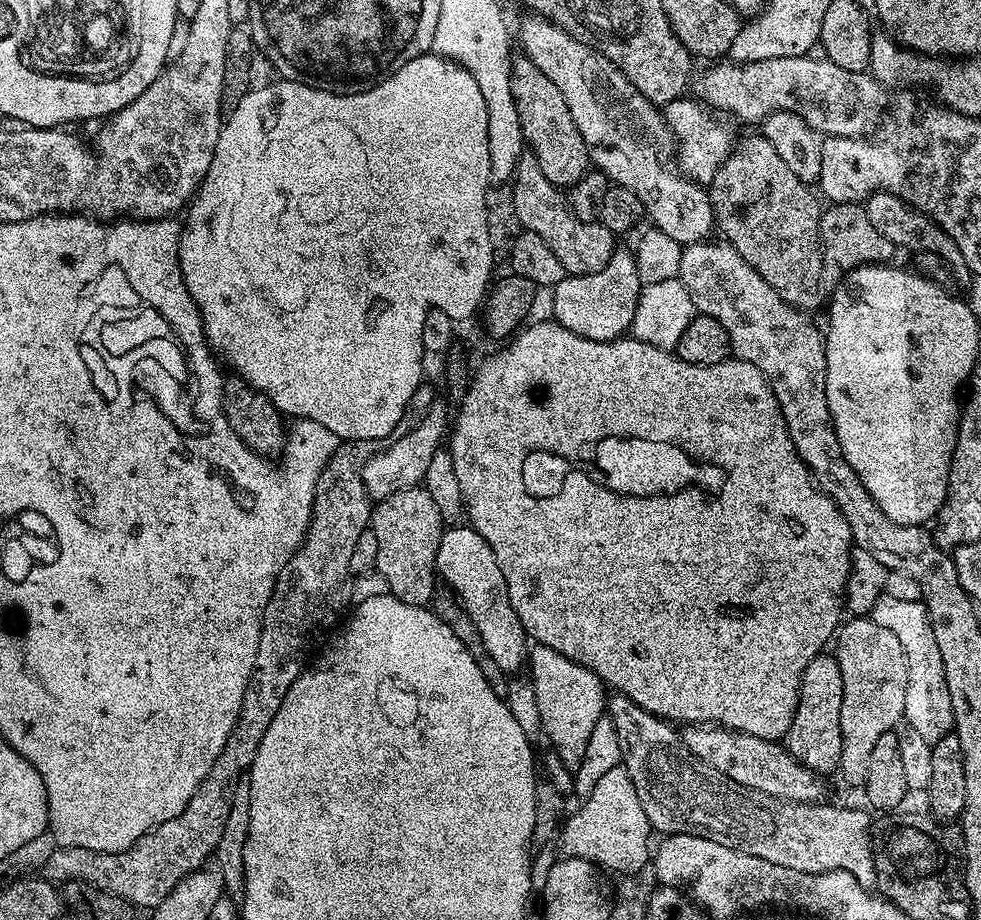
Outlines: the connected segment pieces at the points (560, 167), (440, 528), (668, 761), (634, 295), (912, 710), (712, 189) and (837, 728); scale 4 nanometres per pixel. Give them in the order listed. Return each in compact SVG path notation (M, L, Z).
M527 58L511 61L510 79L514 90L514 106L518 106L518 122L522 122L524 143L538 158L538 166L542 166L542 174L550 178L550 182L561 190L567 190L577 184L590 171L588 147L578 134L578 126L566 106L566 98L562 98L562 90L534 66Z
M422 486L398 490L398 494L390 494L373 507L370 529L374 532L374 538L378 538L378 560L375 571L380 572L382 578L386 578L391 595L407 604L421 606L427 605L435 597L438 591L436 559L445 527L446 522L438 506L434 506L434 498L430 498L430 494Z
M619 694L607 697L606 714L614 722L614 730L618 734L622 765L634 784L646 818L657 833L685 832L691 836L710 838L710 842L730 846L742 854L754 854L754 858L766 858L766 862L775 862L790 870L806 874L845 872L853 876L863 888L871 889L875 885L876 871L872 857L874 820L862 809L839 808L836 804L824 804L825 802L793 804L791 800L779 800L758 790L750 790L690 754L681 733L675 732L672 729L675 727L669 721L642 710L642 706Z
M618 248L602 271L590 275L568 274L555 285L551 293L552 316L557 323L580 337L594 341L619 339L631 329L642 288L635 255L629 249Z
M883 595L872 607L870 619L878 622L878 626L886 626L886 630L890 630L890 634L894 634L898 642L902 642L902 650L908 663L904 720L908 726L918 730L918 733L926 738L926 742L935 744L943 736L951 733L954 725L942 654L938 650L938 642L934 640L932 620L928 617L928 612L920 600L906 602L902 598Z
M762 134L748 136L733 147L731 155L719 168L708 189L714 222L719 232L721 230L724 233L723 239L732 244L738 254L741 254L770 286L774 286L787 304L794 305L801 311L814 312L822 300L820 284L824 282L825 263L823 244L820 242L822 204L813 189L791 173L790 166L779 157L777 150Z
M821 654L806 666L800 683L800 701L786 737L788 753L817 774L835 773L842 758L842 670L835 655Z

